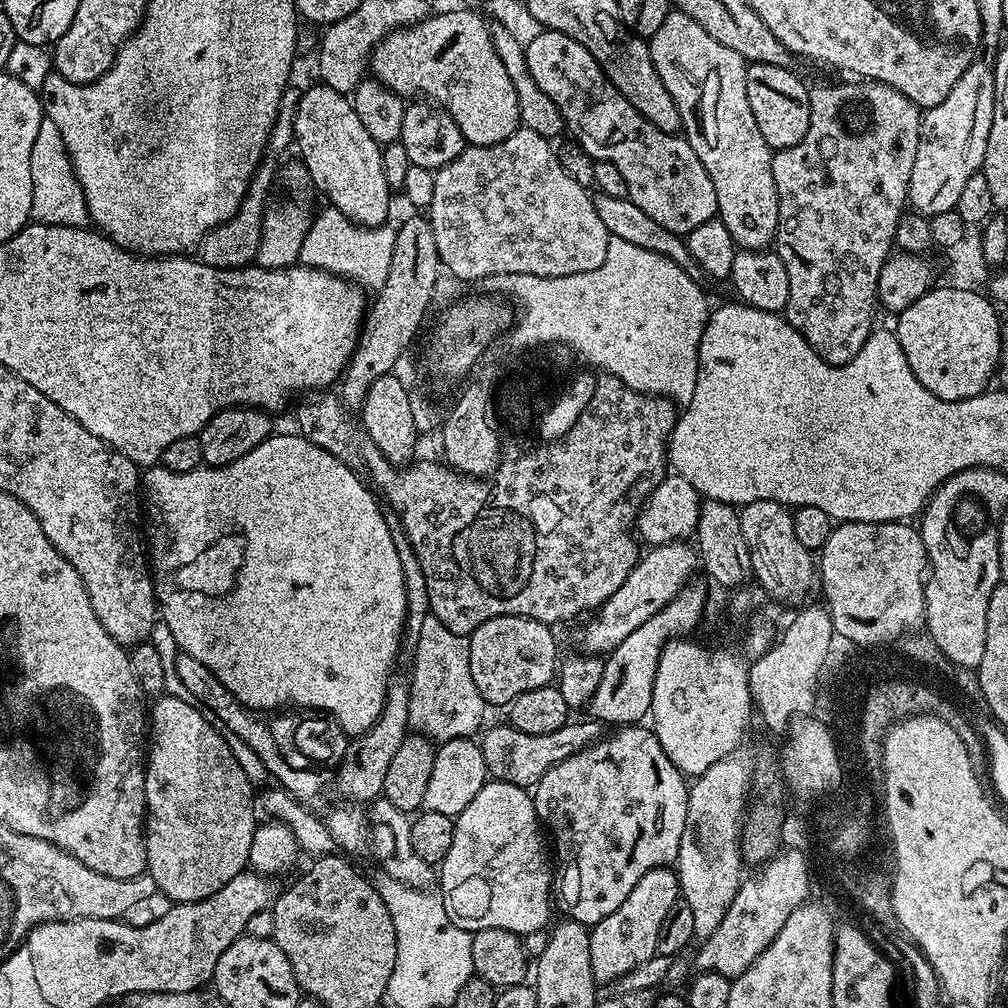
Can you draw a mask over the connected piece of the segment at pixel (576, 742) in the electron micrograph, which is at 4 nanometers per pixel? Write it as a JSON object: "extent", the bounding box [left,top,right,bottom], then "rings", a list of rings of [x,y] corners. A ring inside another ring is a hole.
{"extent":[478,718,602,789],"rings":[[[584,718],[581,724],[569,722],[563,728],[554,730],[554,734],[522,734],[522,730],[512,727],[507,722],[486,728],[482,732],[484,737],[480,736],[478,743],[486,758],[491,779],[505,780],[527,789],[535,786],[542,778],[542,774],[546,774],[546,770],[554,767],[559,760],[565,760],[573,753],[581,752],[602,736],[601,725],[591,718]]]}

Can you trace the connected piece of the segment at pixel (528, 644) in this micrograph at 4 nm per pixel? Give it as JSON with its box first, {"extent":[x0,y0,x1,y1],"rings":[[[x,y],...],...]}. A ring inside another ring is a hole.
{"extent":[467,616,558,705],"rings":[[[499,616],[482,622],[467,637],[469,644],[470,675],[478,686],[478,693],[484,699],[485,705],[511,704],[518,694],[526,694],[526,690],[547,688],[553,683],[558,672],[558,659],[556,660],[556,640],[552,637],[553,629],[549,625],[531,620],[525,616]]]}

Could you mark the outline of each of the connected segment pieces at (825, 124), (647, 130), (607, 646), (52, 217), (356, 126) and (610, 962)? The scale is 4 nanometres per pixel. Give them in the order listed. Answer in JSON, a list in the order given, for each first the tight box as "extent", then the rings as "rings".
[{"extent":[772,82,922,364],"rings":[[[854,82],[858,84],[824,84],[821,88],[813,87],[808,93],[808,101],[810,102],[810,126],[806,126],[806,138],[802,138],[802,142],[798,142],[789,148],[779,149],[773,155],[772,169],[774,170],[774,186],[778,190],[778,230],[776,231],[776,238],[774,241],[774,250],[782,258],[782,262],[786,266],[786,275],[790,278],[790,298],[786,302],[784,311],[782,313],[785,320],[790,326],[794,326],[794,330],[798,330],[798,334],[802,334],[802,338],[806,338],[806,342],[810,342],[810,346],[817,352],[823,360],[828,364],[842,364],[845,360],[851,360],[856,352],[860,349],[860,345],[864,342],[864,337],[868,335],[872,324],[872,304],[874,306],[874,299],[877,297],[876,280],[883,267],[884,262],[888,259],[890,253],[894,248],[894,241],[896,238],[896,228],[901,222],[902,211],[900,207],[905,207],[908,199],[908,183],[910,182],[910,170],[914,170],[914,157],[918,154],[918,138],[920,137],[920,118],[922,110],[914,102],[910,102],[910,98],[906,98],[906,94],[902,94],[898,90],[894,90],[888,84],[878,84],[875,82]]]},{"extent":[524,30,717,234],"rings":[[[540,30],[537,33],[532,41],[524,44],[526,66],[534,82],[538,82],[542,94],[552,99],[554,106],[558,106],[564,115],[565,125],[569,129],[580,128],[578,144],[584,153],[591,156],[593,161],[614,162],[626,182],[627,198],[666,231],[686,234],[694,230],[694,226],[713,219],[717,215],[714,182],[710,182],[706,166],[698,162],[698,154],[694,154],[683,135],[658,130],[658,126],[642,118],[642,114],[638,114],[638,110],[634,110],[627,98],[610,83],[607,74],[601,70],[600,63],[594,54],[590,54],[590,50],[586,50],[586,46],[577,44],[574,38],[562,32]]]},{"extent":[580,542,698,654],"rings":[[[677,542],[674,544],[657,544],[647,549],[648,553],[641,555],[637,559],[636,564],[630,570],[630,574],[626,578],[626,582],[622,582],[622,586],[618,586],[618,590],[614,590],[614,594],[610,599],[601,604],[598,609],[600,616],[593,615],[588,625],[580,632],[580,644],[585,653],[588,654],[607,654],[613,652],[619,644],[632,634],[638,626],[642,626],[642,622],[646,622],[646,618],[650,618],[654,614],[658,614],[658,610],[662,610],[672,599],[680,593],[681,589],[689,583],[692,570],[698,566],[698,556],[691,547],[687,548],[687,543]]]},{"extent":[30,118,89,228],"rings":[[[47,118],[40,121],[34,148],[30,150],[30,182],[32,183],[31,219],[37,224],[61,224],[83,228],[89,223],[86,198],[82,186],[72,173],[72,163],[62,142],[60,128]]]},{"extent":[292,82,394,228],"rings":[[[321,82],[314,83],[313,88],[308,88],[300,96],[300,101],[296,104],[296,117],[292,120],[292,128],[296,131],[296,148],[299,159],[303,160],[306,170],[308,171],[308,178],[313,189],[317,188],[320,192],[325,192],[328,195],[327,203],[331,207],[337,208],[342,214],[346,214],[348,220],[352,220],[355,224],[361,224],[363,228],[379,228],[385,223],[384,220],[388,216],[388,211],[392,208],[392,196],[394,196],[393,189],[388,187],[386,180],[386,173],[382,168],[382,148],[377,144],[374,138],[370,138],[370,133],[366,130],[366,126],[362,126],[358,114],[354,110],[351,99],[347,95],[339,93],[338,90],[331,89],[330,86]]]},{"extent":[588,867,681,982],"rings":[[[671,867],[655,868],[642,874],[634,890],[626,894],[626,902],[622,902],[622,906],[618,906],[614,914],[606,914],[602,922],[591,925],[588,937],[592,980],[619,982],[640,963],[657,955],[656,947],[664,919],[668,917],[679,899],[681,899],[680,883],[677,880],[677,873]]]}]

